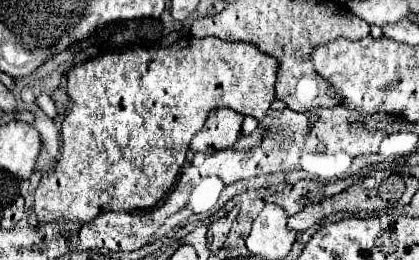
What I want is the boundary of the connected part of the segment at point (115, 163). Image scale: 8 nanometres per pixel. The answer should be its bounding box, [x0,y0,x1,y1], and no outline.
[34,37,278,223]

